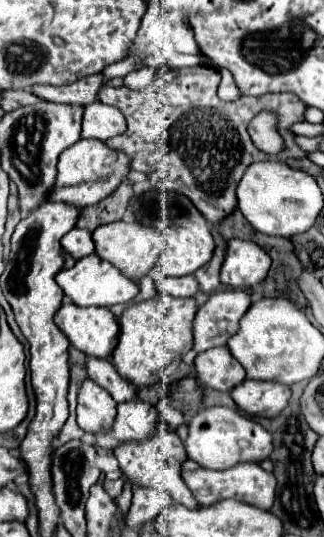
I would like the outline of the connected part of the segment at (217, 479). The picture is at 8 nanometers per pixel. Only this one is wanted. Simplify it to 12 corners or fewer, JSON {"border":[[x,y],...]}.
{"border":[[260,464],[184,470],[200,506],[230,500],[270,510],[276,478]]}

